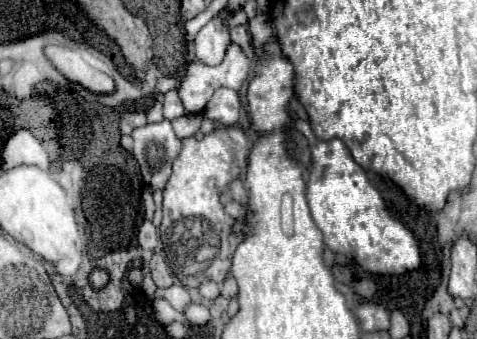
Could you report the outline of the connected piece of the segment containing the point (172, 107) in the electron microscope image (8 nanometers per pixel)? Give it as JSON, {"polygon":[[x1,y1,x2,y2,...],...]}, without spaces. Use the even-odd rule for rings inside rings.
{"polygon":[[175,89,167,91,165,93,165,101,163,101,163,117,173,121,173,119,177,119,181,115,185,115,185,109,183,109,183,103,181,103,177,91]]}

